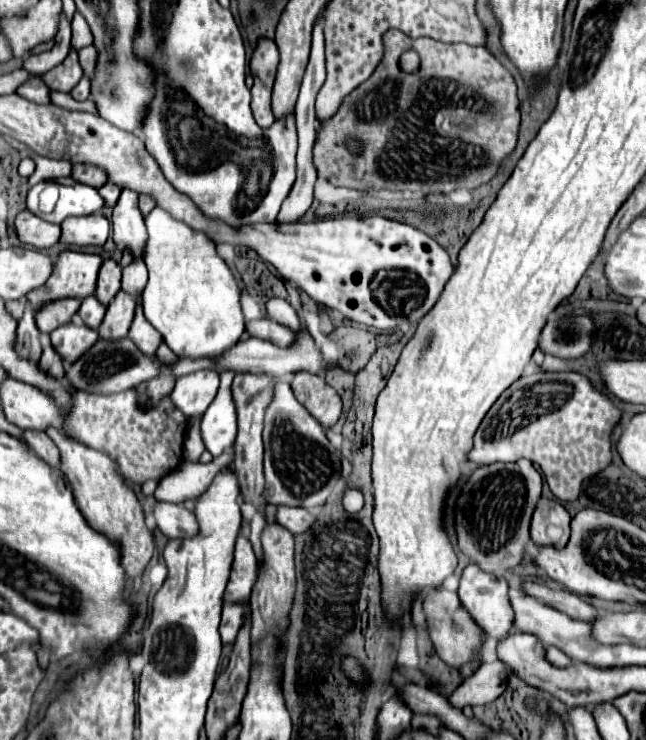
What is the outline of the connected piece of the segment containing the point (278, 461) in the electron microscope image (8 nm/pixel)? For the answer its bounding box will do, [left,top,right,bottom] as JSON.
[265,379,341,507]

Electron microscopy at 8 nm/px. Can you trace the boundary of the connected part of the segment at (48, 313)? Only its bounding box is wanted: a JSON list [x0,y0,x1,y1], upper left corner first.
[35,299,79,333]

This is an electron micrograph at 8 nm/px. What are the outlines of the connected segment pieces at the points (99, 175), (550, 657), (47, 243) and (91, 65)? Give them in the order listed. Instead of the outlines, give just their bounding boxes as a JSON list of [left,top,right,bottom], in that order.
[[71,165,105,187],[545,647,571,667],[15,211,61,249],[78,45,97,77]]

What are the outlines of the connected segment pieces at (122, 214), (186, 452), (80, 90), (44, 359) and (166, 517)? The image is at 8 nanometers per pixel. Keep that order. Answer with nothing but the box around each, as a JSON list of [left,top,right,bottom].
[[113,191,147,259],[183,417,205,461],[71,77,89,101],[39,347,65,379],[155,503,199,539]]

